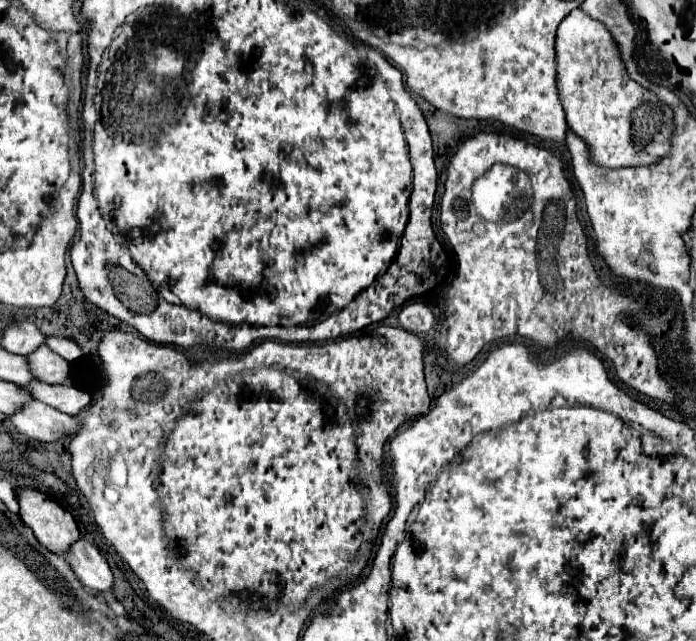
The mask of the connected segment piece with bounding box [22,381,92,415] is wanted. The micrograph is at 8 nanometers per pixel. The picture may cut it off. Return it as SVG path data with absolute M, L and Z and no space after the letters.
M30 381L22 389L28 391L36 401L42 401L68 415L78 415L82 409L86 409L90 405L90 399L92 399L86 391L80 391L76 387L46 385L42 381Z

